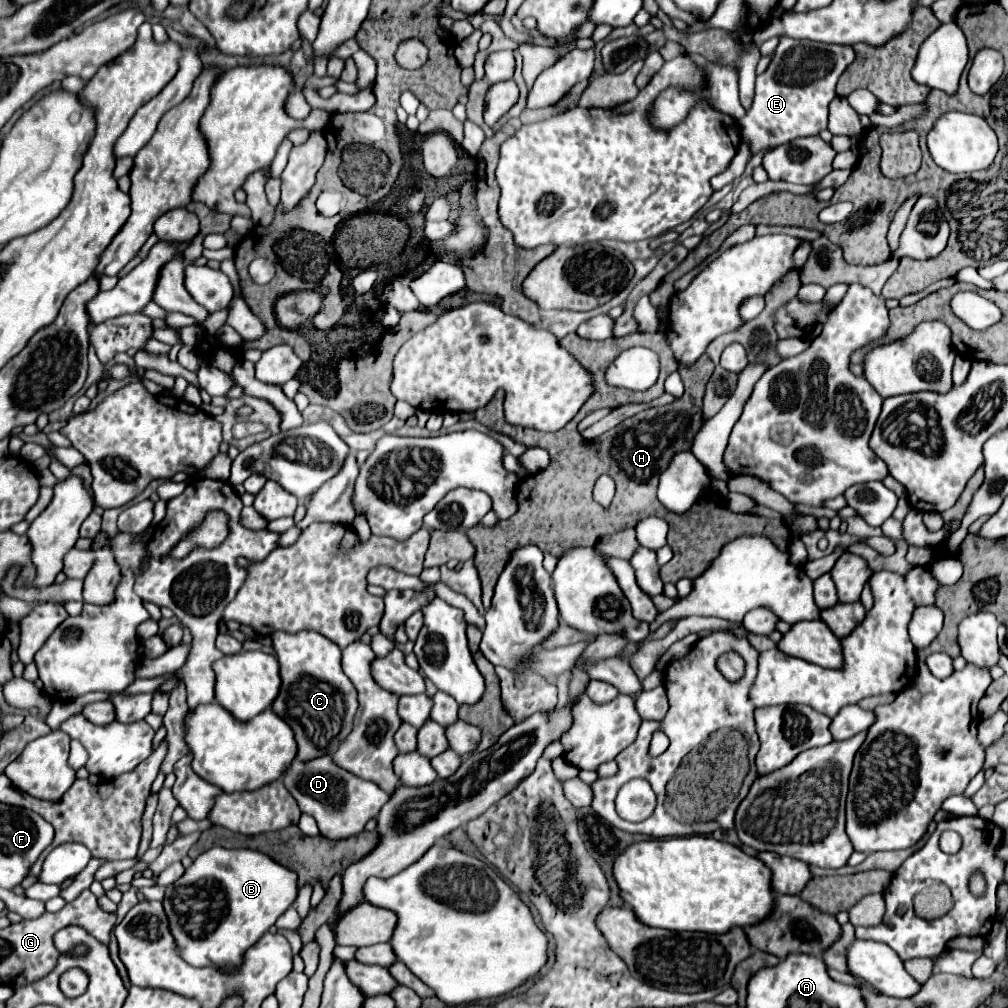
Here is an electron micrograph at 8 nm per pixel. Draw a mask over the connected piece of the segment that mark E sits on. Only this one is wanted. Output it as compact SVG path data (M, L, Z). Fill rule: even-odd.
M780 36L778 40L768 70L756 78L754 104L738 120L740 136L748 144L750 156L764 148L776 148L794 138L816 136L826 130L828 104L836 98L836 82L856 58L850 46L794 40L788 36Z

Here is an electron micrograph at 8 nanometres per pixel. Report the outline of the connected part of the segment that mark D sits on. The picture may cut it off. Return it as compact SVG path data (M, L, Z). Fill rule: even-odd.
M320 756L308 762L300 762L298 758L294 758L284 772L282 782L296 798L300 810L304 814L310 814L318 822L320 834L332 840L348 838L362 832L366 822L370 818L376 818L380 808L388 802L388 794L382 788L336 766L332 756Z

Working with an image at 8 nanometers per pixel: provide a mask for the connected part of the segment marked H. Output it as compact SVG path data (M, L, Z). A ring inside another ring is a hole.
M568 334L560 340L560 346L564 350L568 350L592 374L592 382L594 382L594 392L584 402L584 408L580 408L580 412L560 432L536 432L530 428L512 426L512 424L508 426L504 420L504 410L502 410L502 400L500 400L500 398L504 398L504 390L498 390L494 394L496 400L492 398L488 402L488 406L476 410L476 420L482 422L484 426L488 426L496 432L510 434L516 442L526 444L530 448L534 448L534 446L546 448L552 456L552 464L548 466L548 470L538 472L538 474L530 476L530 482L526 478L520 484L520 492L528 492L530 498L526 502L520 502L520 510L516 516L512 516L510 520L498 522L494 528L478 524L478 526L466 530L468 540L476 548L474 566L480 574L480 580L482 580L484 608L490 608L490 600L494 596L494 586L498 582L498 576L504 570L504 564L508 562L510 552L514 548L526 546L526 544L536 544L540 550L550 552L554 556L560 556L564 552L564 548L594 546L600 536L612 534L612 532L622 530L626 526L636 526L636 522L646 518L646 516L658 516L670 524L668 544L674 550L674 558L660 567L659 574L664 583L676 584L680 578L696 578L708 568L708 564L704 564L704 532L716 532L716 556L728 540L734 540L734 538L744 536L744 534L760 534L760 532L766 532L766 536L772 538L780 550L788 548L792 534L790 534L790 528L786 526L786 522L782 522L782 518L764 518L764 516L756 516L756 514L736 514L736 512L724 508L720 504L720 498L714 492L712 492L712 498L710 498L710 492L704 494L700 498L700 502L696 502L684 514L674 514L674 512L666 510L656 498L660 474L668 468L668 464L676 452L692 448L694 436L698 434L698 430L704 424L702 398L704 398L706 382L710 380L710 376L714 372L714 362L706 354L698 358L694 368L678 370L680 376L686 380L686 392L682 398L674 400L668 406L656 406L656 408L648 408L644 412L638 412L636 416L632 416L630 420L624 420L614 430L602 434L598 438L598 446L596 446L596 442L580 440L580 434L576 430L578 422L586 414L594 412L598 408L620 408L624 404L648 402L648 400L658 398L662 394L666 376L670 376L676 370L676 360L674 360L672 350L670 350L664 336L644 336L644 348L650 348L660 356L660 366L662 366L660 378L646 392L628 392L626 388L612 388L604 382L604 368L622 350L628 350L634 346L634 344L628 344L628 338L608 338L608 340L592 342L592 340L580 340L580 336L576 336L576 334ZM602 474L612 476L612 480L616 482L614 504L608 510L598 506L592 498L594 482ZM580 480L590 482L590 484L580 484ZM710 500L712 500L712 514L710 514ZM530 516L536 516L536 520L548 518L550 526L544 532L526 530L524 524L528 522ZM710 516L712 516L712 522L710 522Z

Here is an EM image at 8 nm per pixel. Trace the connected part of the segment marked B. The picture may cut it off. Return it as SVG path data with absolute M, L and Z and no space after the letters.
M212 848L200 854L192 866L166 888L164 910L180 956L192 966L216 966L234 970L242 954L284 914L296 900L296 872L284 868L256 850Z

